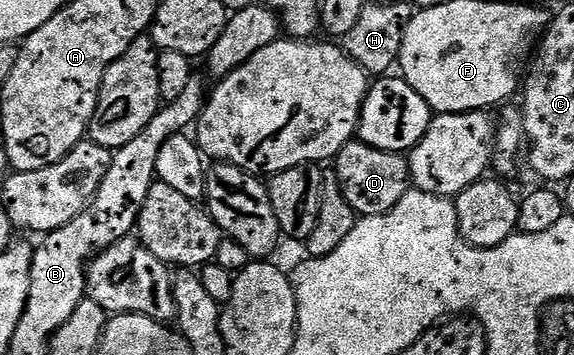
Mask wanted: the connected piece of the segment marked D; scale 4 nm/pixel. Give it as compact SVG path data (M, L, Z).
M354 140L337 154L335 165L339 188L358 216L375 216L395 208L395 204L399 204L411 189L409 159L405 154L371 148L371 144Z

